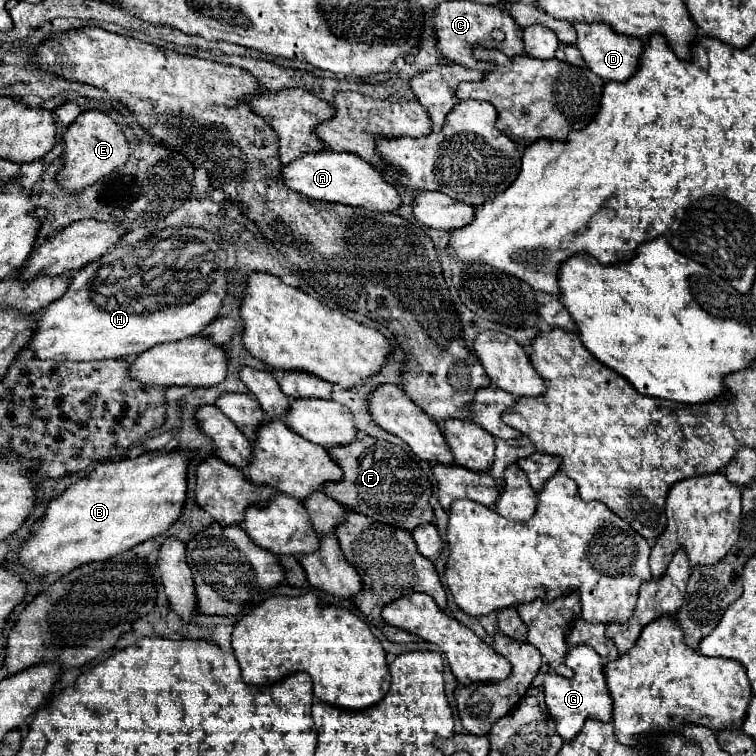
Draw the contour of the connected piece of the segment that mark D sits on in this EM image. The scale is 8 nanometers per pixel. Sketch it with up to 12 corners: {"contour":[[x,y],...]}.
{"contour":[[575,23],[579,53],[603,81],[635,73],[641,39]]}

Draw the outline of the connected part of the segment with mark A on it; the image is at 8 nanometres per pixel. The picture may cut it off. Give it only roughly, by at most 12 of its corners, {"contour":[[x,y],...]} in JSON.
{"contour":[[347,151],[281,167],[291,191],[371,211],[395,211],[397,189]]}

